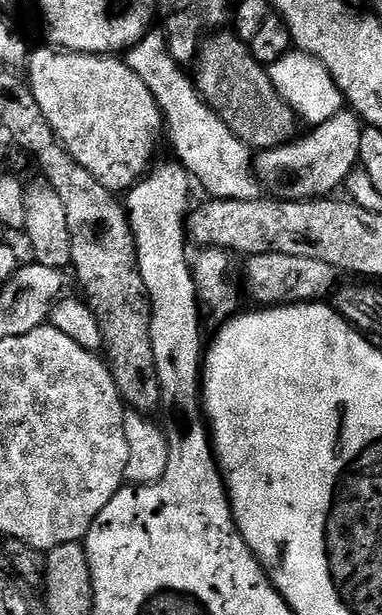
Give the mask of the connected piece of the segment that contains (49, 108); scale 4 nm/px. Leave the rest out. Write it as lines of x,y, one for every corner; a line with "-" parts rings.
49,48
38,49
35,53
33,50
28,57
30,90
32,95
36,95
36,103
40,103
40,111
44,111
44,119
48,119
54,134
76,159
76,163
80,163
80,167
92,171
104,187
115,191
129,190
155,164
154,152
158,144
164,141
162,112
152,91
148,91
144,79
140,79
140,75
136,75
136,71
129,69
125,60
117,56

